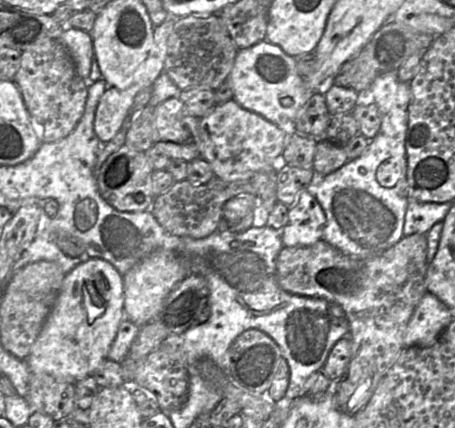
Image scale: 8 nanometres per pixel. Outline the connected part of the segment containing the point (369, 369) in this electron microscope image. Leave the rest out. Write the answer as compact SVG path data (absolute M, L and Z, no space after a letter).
M414 233L367 260L351 258L323 239L307 247L283 246L276 259L279 286L286 292L322 298L339 305L349 323L353 356L344 377L332 384L337 407L347 412L347 403L360 382L370 381L372 391L404 347L410 318L427 292L427 239Z

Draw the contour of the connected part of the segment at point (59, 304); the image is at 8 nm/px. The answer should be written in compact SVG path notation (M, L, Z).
M86 258L67 273L45 323L31 347L26 363L30 372L47 373L58 382L76 384L108 359L120 322L124 319L123 275L108 261Z

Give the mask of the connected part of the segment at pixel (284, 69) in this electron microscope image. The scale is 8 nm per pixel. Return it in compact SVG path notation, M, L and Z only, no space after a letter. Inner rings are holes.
M267 40L238 50L226 80L233 91L233 99L243 108L274 124L295 121L312 95L304 79L298 74L296 64L296 58L287 55L279 46Z

